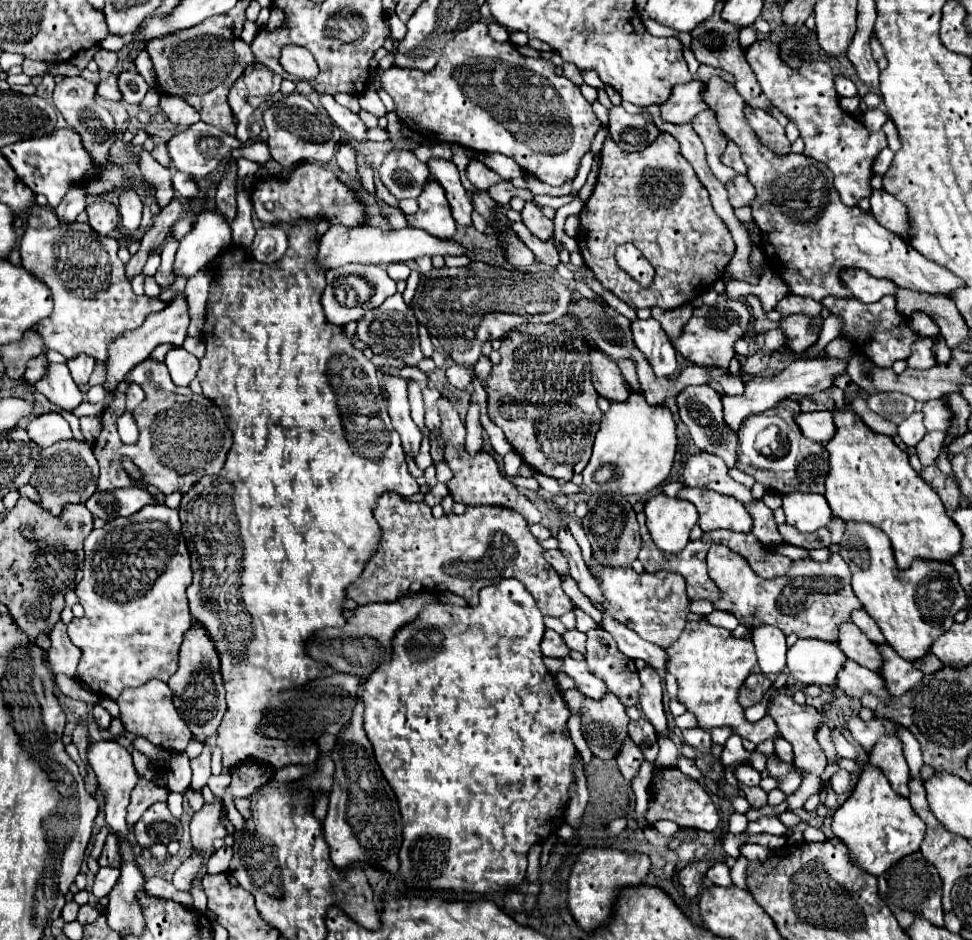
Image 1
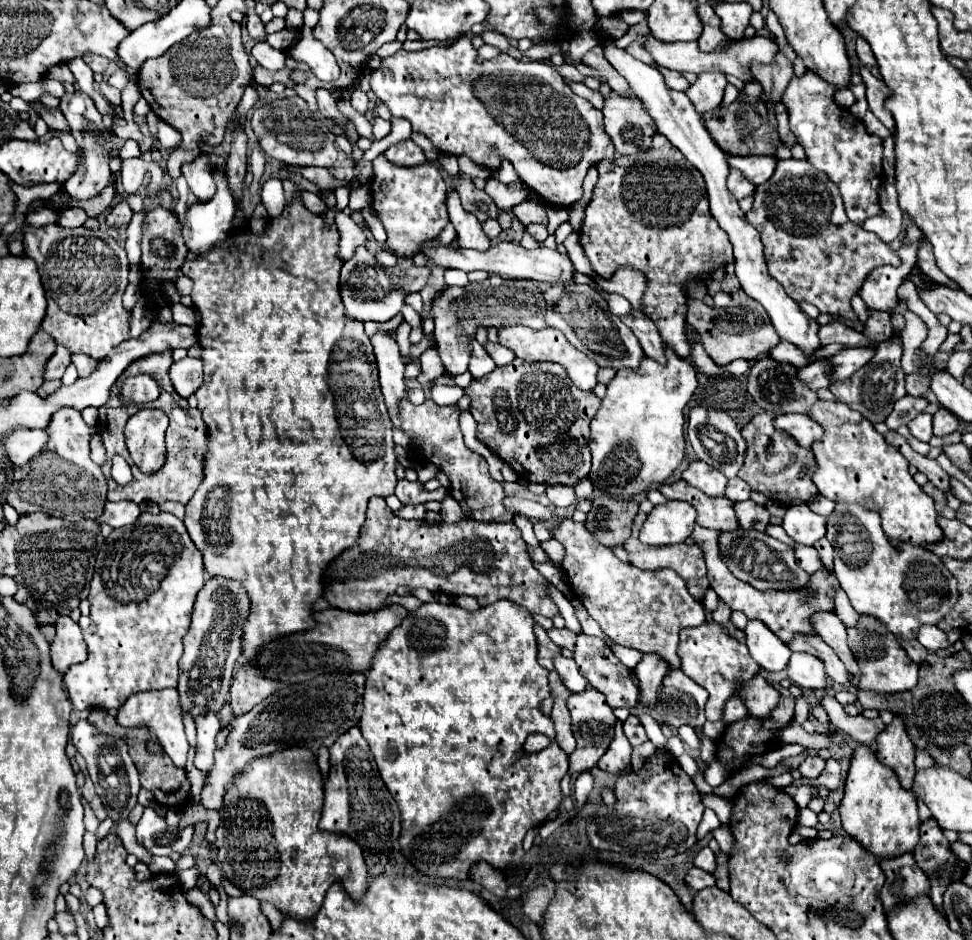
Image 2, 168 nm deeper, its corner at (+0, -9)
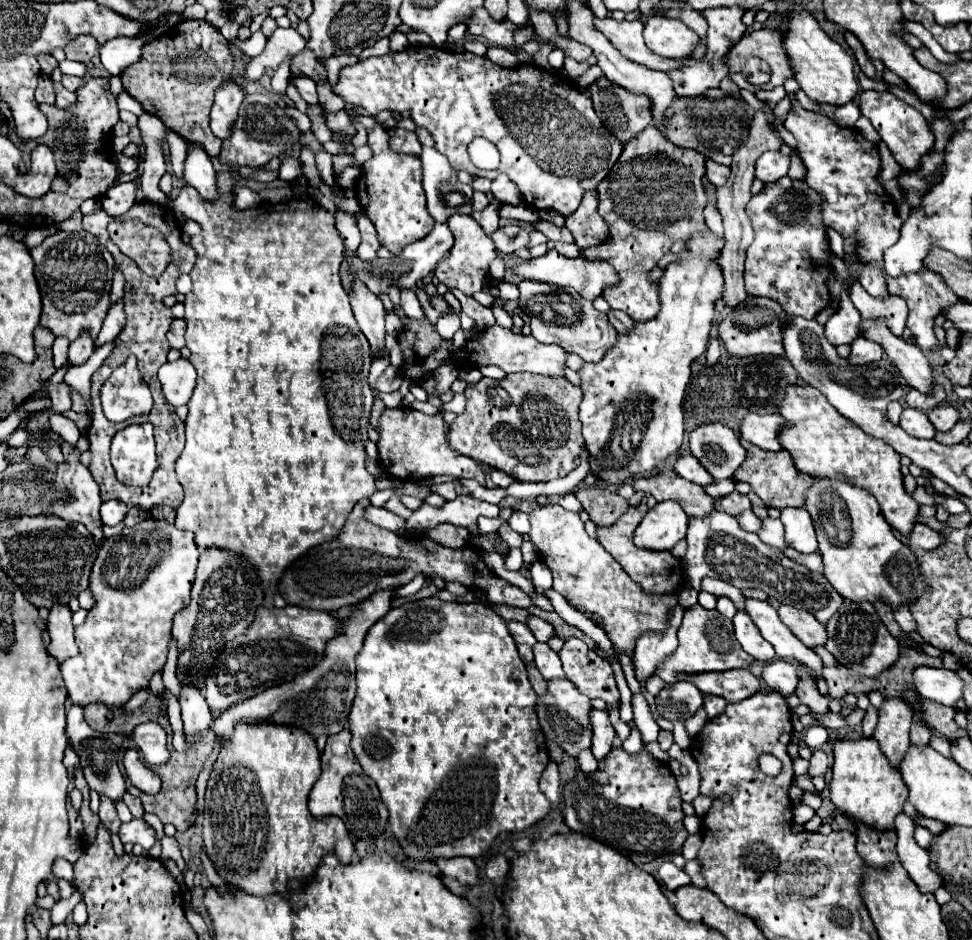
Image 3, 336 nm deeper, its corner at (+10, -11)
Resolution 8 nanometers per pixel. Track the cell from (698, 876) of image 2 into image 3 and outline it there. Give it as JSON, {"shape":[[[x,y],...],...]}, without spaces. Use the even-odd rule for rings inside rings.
{"shape":[[[670,861],[660,865],[658,875],[660,875],[660,879],[662,879],[662,883],[664,883],[664,887],[668,891],[676,891],[678,887],[690,883],[690,877],[682,869],[678,869],[674,863],[670,863]]]}

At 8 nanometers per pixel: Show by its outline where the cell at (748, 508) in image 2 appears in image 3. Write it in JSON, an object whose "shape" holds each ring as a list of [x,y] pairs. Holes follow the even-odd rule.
{"shape":[[[734,489],[730,495],[716,499],[716,501],[714,501],[714,507],[716,507],[716,511],[724,511],[724,513],[736,517],[736,515],[740,515],[740,511],[750,509],[752,505],[750,505],[750,499],[748,499],[746,495],[738,493],[738,491]]]}

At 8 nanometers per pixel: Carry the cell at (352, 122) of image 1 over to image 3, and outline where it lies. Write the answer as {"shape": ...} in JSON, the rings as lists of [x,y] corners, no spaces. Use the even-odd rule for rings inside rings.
{"shape":[[[292,75],[290,81],[292,81],[292,85],[296,85],[298,93],[304,97],[306,103],[318,103],[316,83],[310,77],[306,77],[306,75]]]}

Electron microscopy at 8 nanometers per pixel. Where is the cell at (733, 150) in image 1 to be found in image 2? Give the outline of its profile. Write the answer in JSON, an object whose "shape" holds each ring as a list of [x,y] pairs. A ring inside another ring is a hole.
{"shape":[[[728,155],[728,165],[738,169],[754,185],[760,185],[772,177],[776,157],[740,157],[740,155],[734,157],[734,155]]]}

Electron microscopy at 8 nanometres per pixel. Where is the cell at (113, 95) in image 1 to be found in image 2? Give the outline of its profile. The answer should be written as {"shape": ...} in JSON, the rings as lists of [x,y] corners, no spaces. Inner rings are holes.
{"shape":[[[117,69],[109,78],[108,83],[122,91],[129,83],[128,75],[125,71]]]}

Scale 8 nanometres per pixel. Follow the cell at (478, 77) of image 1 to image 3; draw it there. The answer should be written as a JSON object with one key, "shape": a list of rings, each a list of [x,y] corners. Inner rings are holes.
{"shape":[[[406,47],[398,53],[390,51],[388,55],[370,57],[352,67],[344,67],[332,91],[342,97],[346,105],[358,105],[368,111],[368,115],[376,115],[384,109],[394,113],[406,111],[416,125],[430,131],[436,149],[446,155],[456,171],[468,171],[472,177],[488,179],[506,173],[518,185],[530,207],[552,209],[564,217],[570,217],[578,209],[586,191],[596,191],[622,153],[622,143],[610,131],[606,137],[606,127],[592,109],[592,101],[576,85],[566,85],[554,75],[540,71],[536,65],[506,69],[468,51],[456,53],[440,47]],[[474,137],[484,137],[498,147],[500,167],[496,171],[482,171],[472,165],[466,147]]]}

